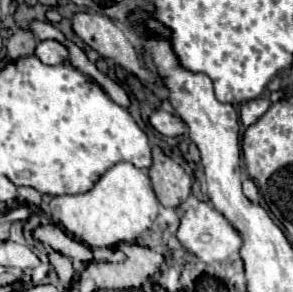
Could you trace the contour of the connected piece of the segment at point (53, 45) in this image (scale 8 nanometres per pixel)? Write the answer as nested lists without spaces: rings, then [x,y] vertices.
[[[39,41],[35,55],[45,65],[59,65],[59,63],[65,63],[69,57],[67,49],[59,41]]]

